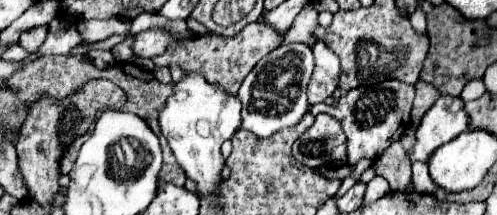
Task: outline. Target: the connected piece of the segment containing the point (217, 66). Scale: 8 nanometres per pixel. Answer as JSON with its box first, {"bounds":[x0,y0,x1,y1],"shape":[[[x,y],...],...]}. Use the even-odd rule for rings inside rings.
{"bounds":[152,22,284,94],"shape":[[[254,22],[254,24],[248,24],[242,32],[238,32],[232,38],[224,38],[224,36],[216,36],[216,34],[204,34],[204,36],[198,36],[194,40],[182,40],[178,44],[172,44],[168,48],[168,52],[152,58],[152,62],[156,64],[156,68],[168,68],[170,64],[176,62],[184,72],[188,72],[188,74],[198,72],[198,74],[206,76],[210,84],[214,84],[214,86],[218,86],[230,94],[236,94],[240,84],[242,84],[242,78],[248,76],[248,72],[258,64],[260,58],[264,58],[274,48],[278,48],[282,38],[284,36],[276,34],[266,24]]]}

